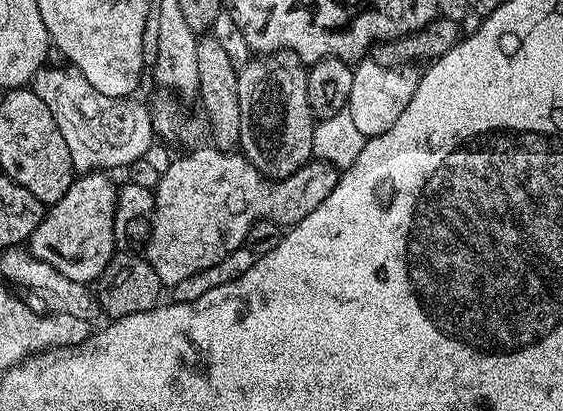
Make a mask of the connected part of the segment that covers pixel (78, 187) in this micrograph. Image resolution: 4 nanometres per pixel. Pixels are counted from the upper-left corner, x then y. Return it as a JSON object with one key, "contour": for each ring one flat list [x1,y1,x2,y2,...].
{"contour":[[90,172,74,177,71,188,67,188,67,196,46,209,44,220,28,240,29,253,43,260,43,264,51,264,55,272,63,272,67,280,96,283,115,253,113,217,118,187,113,186,108,176,105,172]]}

